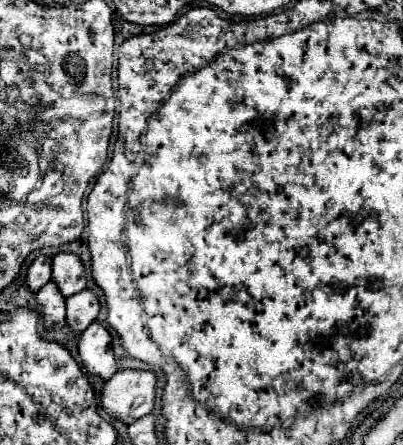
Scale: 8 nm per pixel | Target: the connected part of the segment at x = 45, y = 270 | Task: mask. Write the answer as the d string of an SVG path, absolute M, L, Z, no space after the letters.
M39 256L33 260L33 264L27 270L27 286L33 294L37 294L47 282L51 280L51 260L45 256Z

